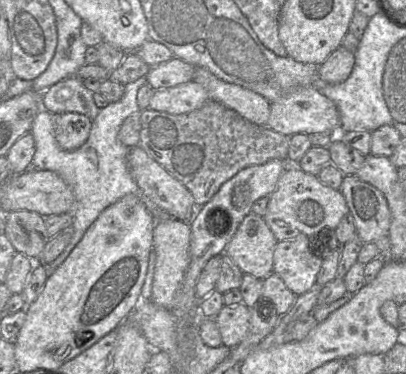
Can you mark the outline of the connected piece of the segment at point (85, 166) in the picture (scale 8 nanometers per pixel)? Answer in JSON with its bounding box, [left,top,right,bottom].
[30,76,148,278]

